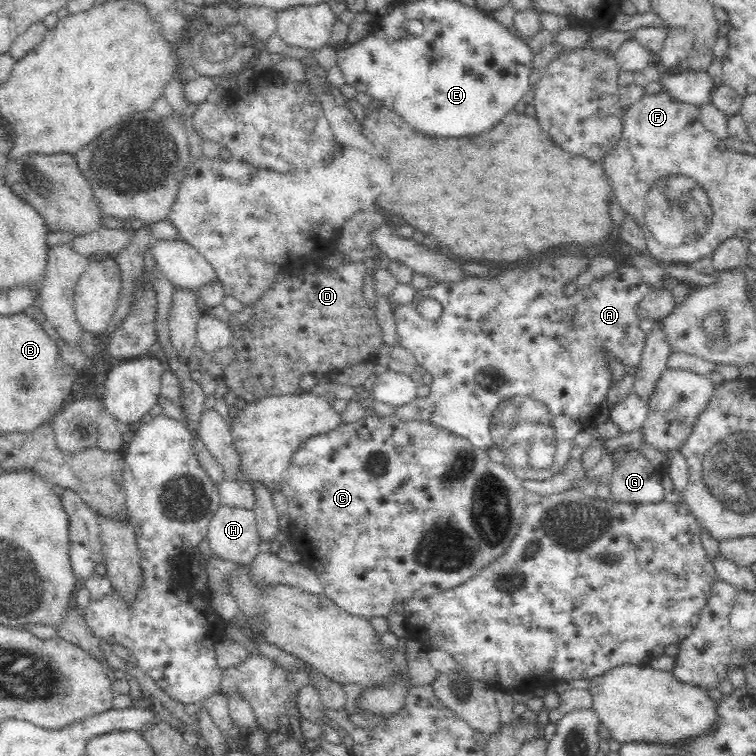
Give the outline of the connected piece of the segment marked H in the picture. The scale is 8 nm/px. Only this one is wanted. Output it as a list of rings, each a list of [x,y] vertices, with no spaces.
[[[221,505],[210,520],[206,540],[216,557],[250,566],[260,545],[255,512]]]

